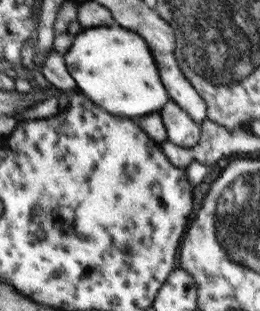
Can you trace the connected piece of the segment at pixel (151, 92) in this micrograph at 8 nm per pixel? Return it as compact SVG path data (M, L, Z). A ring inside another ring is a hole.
M113 25L113 28L110 26L83 28L83 31L74 37L70 51L64 56L64 61L69 74L75 79L76 90L113 116L129 118L129 116L145 116L151 112L159 113L159 110L171 100L159 80L155 60L145 40L120 25Z

